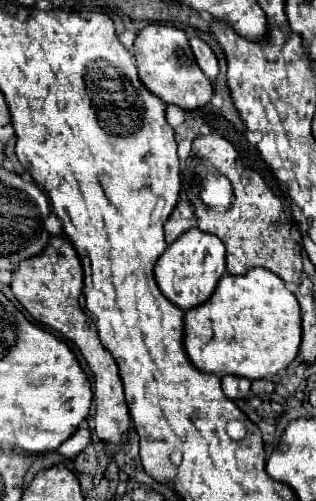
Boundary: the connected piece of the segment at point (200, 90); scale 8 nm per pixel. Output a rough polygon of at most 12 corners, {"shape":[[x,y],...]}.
{"shape":[[149,25],[133,45],[141,83],[193,111],[213,97],[187,35]]}

